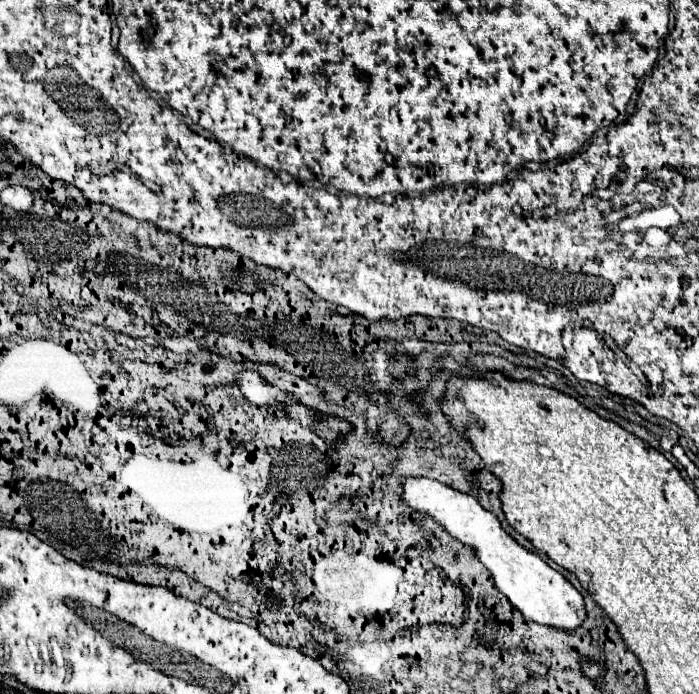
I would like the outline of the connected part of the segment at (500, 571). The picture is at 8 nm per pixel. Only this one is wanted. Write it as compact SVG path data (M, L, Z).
M407 478L403 502L411 508L433 516L451 536L471 546L485 568L491 572L495 586L527 618L557 630L577 630L585 618L583 594L557 570L547 566L537 554L519 546L499 524L497 516L487 512L471 494L457 492L431 478Z

